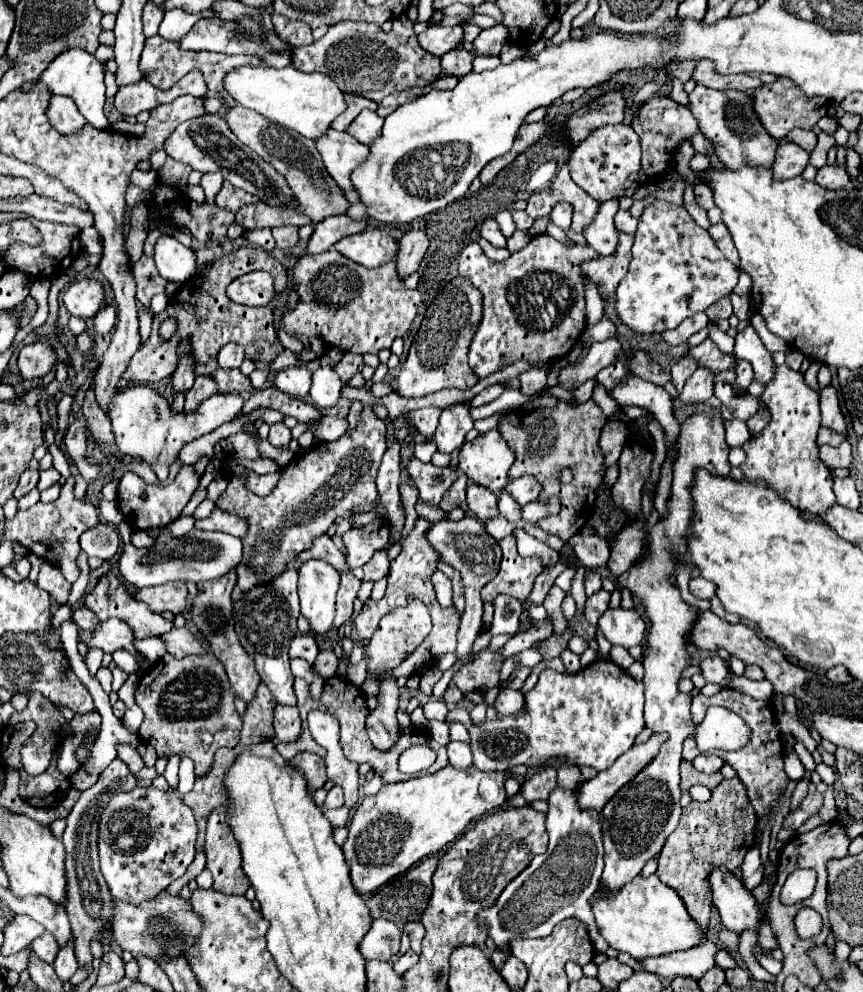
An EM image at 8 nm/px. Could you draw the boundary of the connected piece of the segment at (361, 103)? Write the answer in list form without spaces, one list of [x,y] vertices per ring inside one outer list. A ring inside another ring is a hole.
[[[344,94],[346,100],[346,110],[330,124],[334,130],[346,130],[348,124],[360,114],[360,110],[368,108],[368,110],[376,110],[376,102],[372,100],[364,100],[364,96],[352,96],[352,94]]]

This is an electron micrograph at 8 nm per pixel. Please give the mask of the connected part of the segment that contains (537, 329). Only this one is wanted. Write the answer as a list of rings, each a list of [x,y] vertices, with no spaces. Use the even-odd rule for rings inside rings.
[[[538,234],[508,260],[492,262],[484,256],[478,242],[470,242],[460,254],[458,272],[470,278],[484,296],[484,316],[468,354],[472,370],[486,378],[522,358],[530,364],[564,358],[586,328],[584,272],[580,264],[598,256],[590,246],[562,244],[548,234]],[[512,292],[514,308],[508,302]]]

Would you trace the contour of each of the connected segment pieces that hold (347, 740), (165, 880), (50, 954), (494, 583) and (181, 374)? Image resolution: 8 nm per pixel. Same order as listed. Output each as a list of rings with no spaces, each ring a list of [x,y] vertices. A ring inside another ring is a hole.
[[[332,676],[332,678],[328,678],[328,680],[324,682],[324,690],[322,690],[322,696],[320,696],[318,700],[314,700],[314,698],[310,696],[310,684],[304,682],[302,678],[296,678],[294,690],[296,690],[296,696],[298,696],[298,704],[296,704],[296,706],[298,706],[298,710],[300,710],[302,732],[296,744],[284,744],[284,742],[278,742],[278,744],[276,744],[276,750],[278,750],[286,760],[292,760],[296,754],[303,751],[318,754],[318,756],[322,756],[322,758],[326,756],[326,750],[316,743],[308,730],[308,712],[314,710],[314,708],[326,710],[326,712],[332,712],[334,716],[338,716],[340,728],[344,728],[344,730],[340,730],[340,744],[342,744],[344,756],[346,756],[348,760],[357,762],[358,764],[367,762],[372,767],[373,771],[382,776],[382,780],[386,780],[386,782],[402,782],[402,780],[408,780],[408,778],[410,778],[410,774],[402,774],[402,772],[398,770],[398,756],[400,756],[406,748],[410,748],[410,746],[414,746],[414,744],[430,744],[430,746],[434,746],[432,738],[430,738],[428,734],[424,734],[424,732],[420,732],[420,734],[402,732],[402,734],[398,736],[396,744],[394,744],[390,750],[386,750],[386,752],[376,750],[372,742],[368,740],[368,734],[366,732],[366,716],[368,716],[366,696],[364,696],[364,692],[362,692],[358,686],[354,686],[352,682],[348,682],[348,680],[342,678],[342,676]],[[388,766],[392,766],[392,768],[396,766],[396,778],[390,776],[392,770],[388,770]],[[392,778],[394,778],[394,780],[392,780]]]
[[[154,786],[148,788],[134,788],[130,792],[118,792],[108,806],[100,814],[98,826],[98,854],[100,854],[100,870],[104,880],[118,900],[128,900],[132,904],[140,904],[158,896],[166,890],[176,878],[180,878],[196,854],[196,820],[194,812],[182,802],[182,796],[176,790],[156,790]]]
[[[44,932],[42,936],[38,936],[32,942],[32,948],[36,950],[36,956],[40,956],[40,960],[44,960],[48,964],[52,964],[52,960],[56,958],[56,952],[58,952],[58,944],[50,932]]]
[[[516,538],[500,540],[504,558],[500,572],[482,588],[482,602],[494,602],[498,594],[508,594],[524,602],[532,590],[534,578],[544,570],[540,558],[522,558],[516,550]]]
[[[182,342],[180,344],[180,364],[176,368],[176,372],[172,374],[172,392],[178,394],[178,392],[188,392],[194,384],[194,360],[192,360],[192,354],[188,352],[188,342]]]

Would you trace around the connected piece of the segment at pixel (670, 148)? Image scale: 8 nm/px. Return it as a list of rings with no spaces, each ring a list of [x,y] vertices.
[[[654,96],[646,104],[642,104],[636,118],[632,120],[632,128],[642,142],[642,170],[652,180],[662,180],[664,174],[672,170],[672,158],[676,152],[676,146],[682,140],[692,138],[692,134],[700,132],[690,108],[676,104],[672,98],[666,98],[666,96]]]

